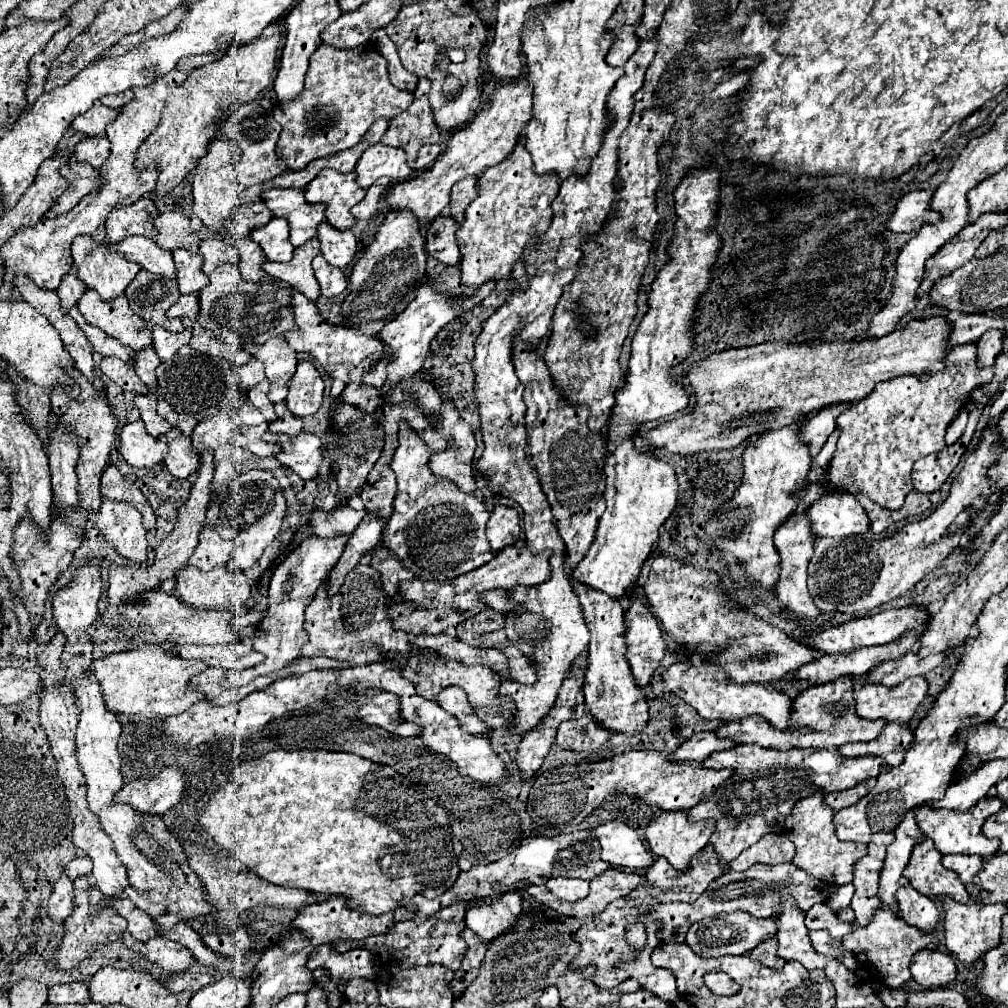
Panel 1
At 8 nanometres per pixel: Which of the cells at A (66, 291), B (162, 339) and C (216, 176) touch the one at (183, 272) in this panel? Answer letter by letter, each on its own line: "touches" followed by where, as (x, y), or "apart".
A: apart
B: apart
C: apart

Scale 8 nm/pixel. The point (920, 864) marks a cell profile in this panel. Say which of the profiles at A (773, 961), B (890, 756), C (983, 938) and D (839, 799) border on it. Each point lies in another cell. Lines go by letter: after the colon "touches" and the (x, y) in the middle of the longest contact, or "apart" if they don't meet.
A: apart
B: apart
C: touches (954, 899)
D: apart

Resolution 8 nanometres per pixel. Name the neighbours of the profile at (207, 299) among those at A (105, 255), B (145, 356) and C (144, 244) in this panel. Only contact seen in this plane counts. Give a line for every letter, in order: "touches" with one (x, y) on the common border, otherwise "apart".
A: apart
B: apart
C: apart

